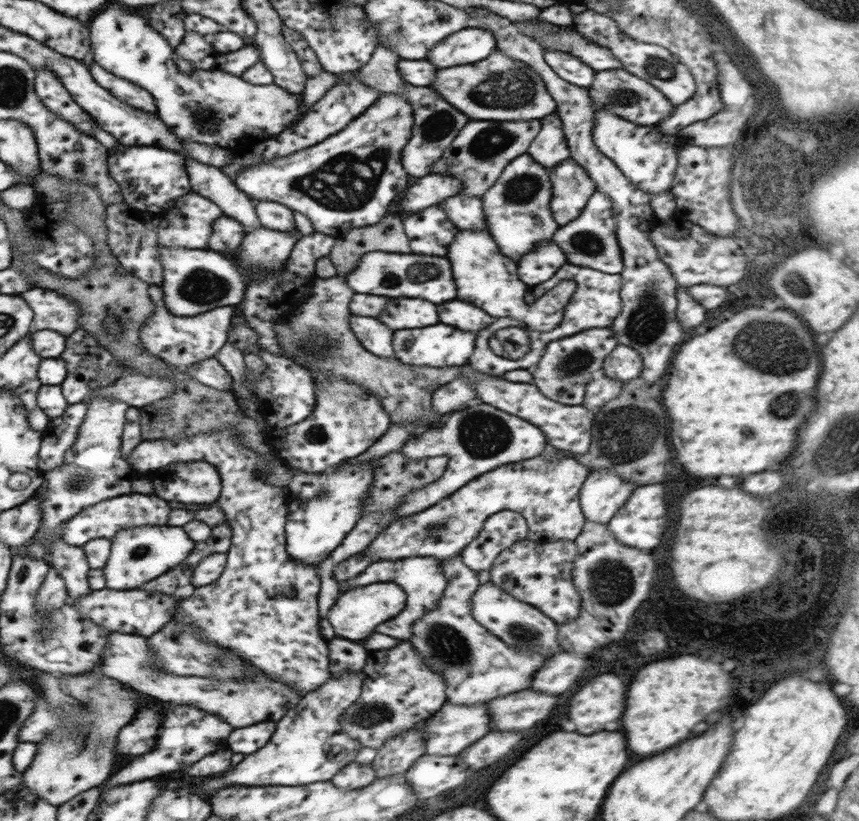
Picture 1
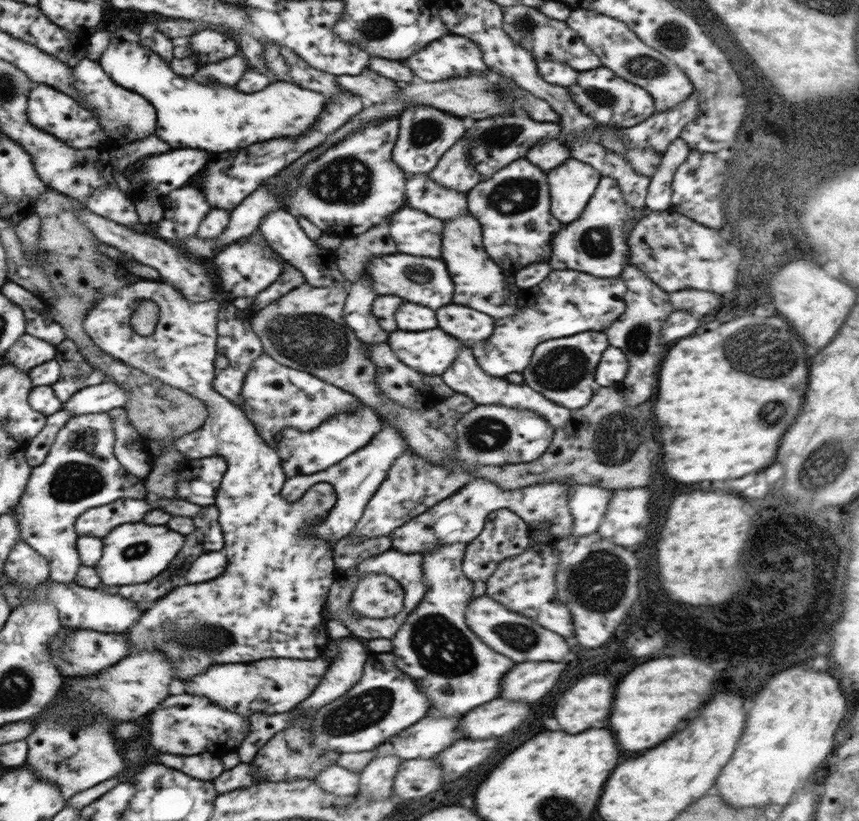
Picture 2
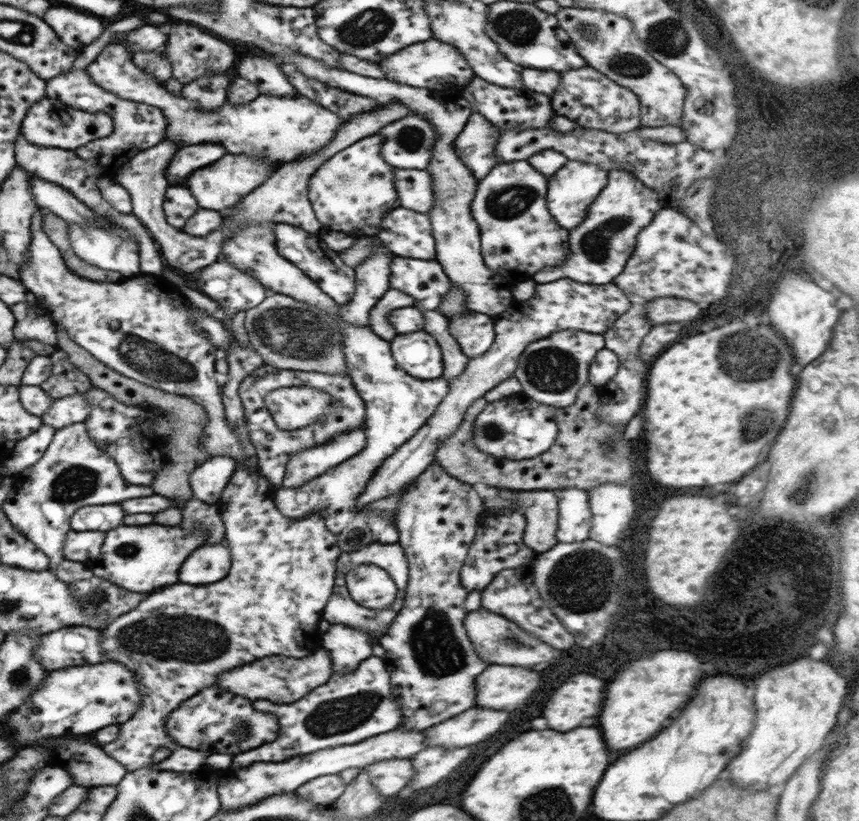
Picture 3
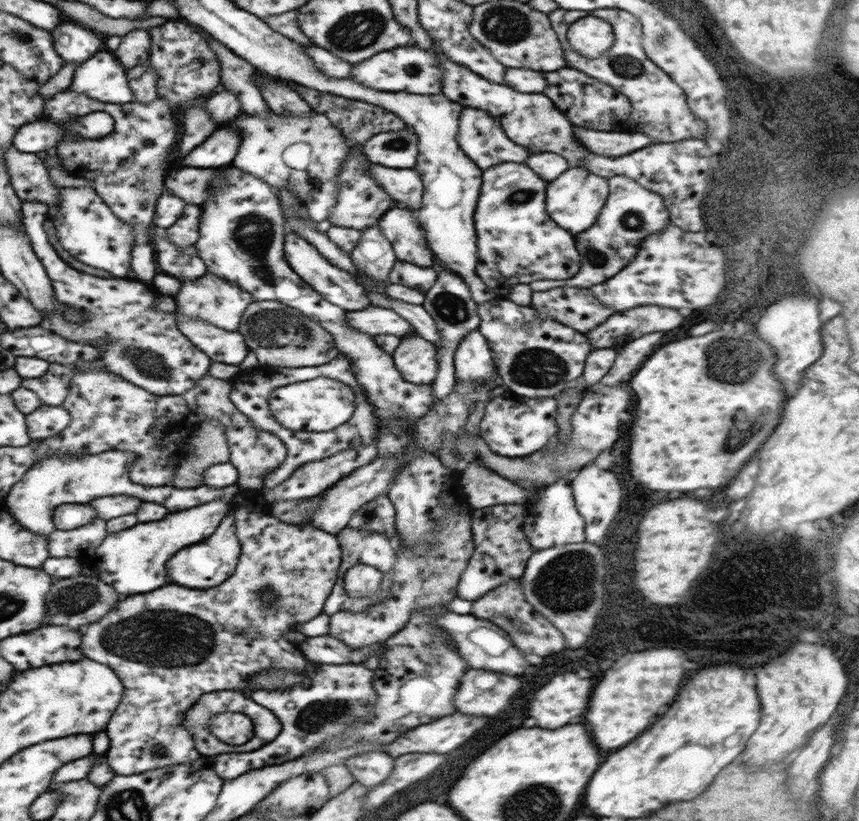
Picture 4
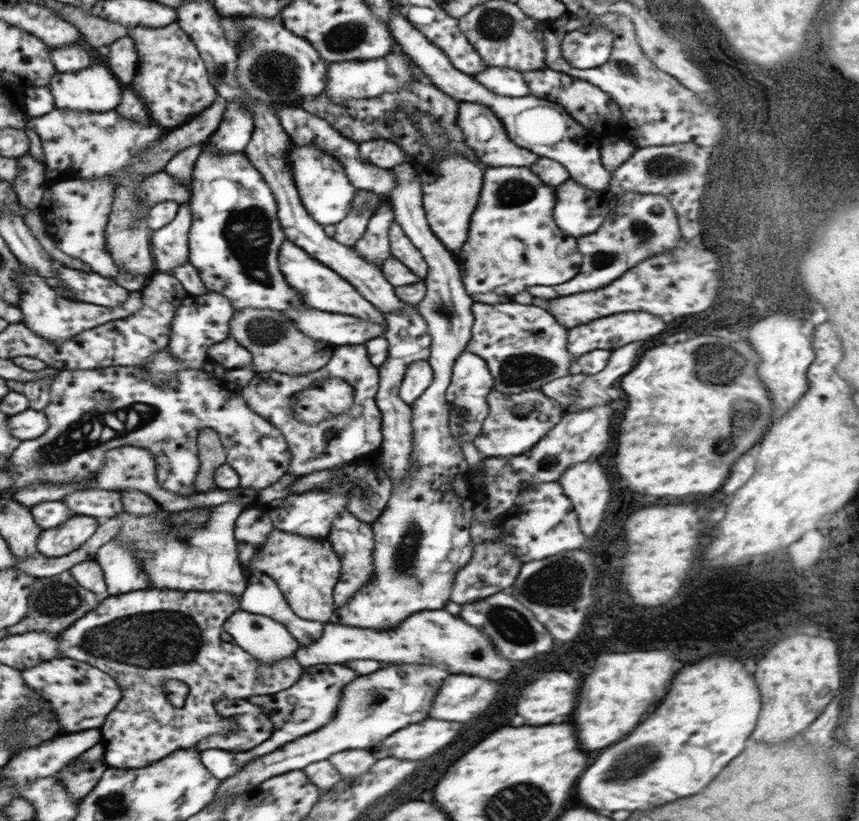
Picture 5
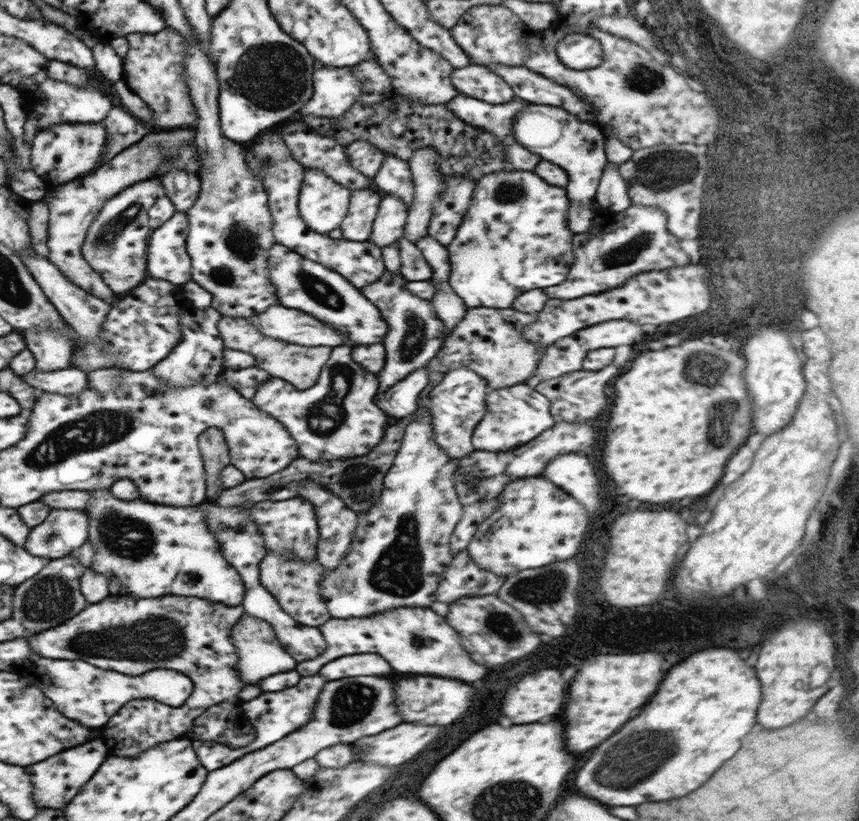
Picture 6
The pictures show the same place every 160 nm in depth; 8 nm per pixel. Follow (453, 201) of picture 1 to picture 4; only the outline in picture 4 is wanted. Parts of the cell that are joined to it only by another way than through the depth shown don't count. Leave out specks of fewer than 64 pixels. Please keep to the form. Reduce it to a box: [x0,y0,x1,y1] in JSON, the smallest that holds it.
[367,163,423,210]

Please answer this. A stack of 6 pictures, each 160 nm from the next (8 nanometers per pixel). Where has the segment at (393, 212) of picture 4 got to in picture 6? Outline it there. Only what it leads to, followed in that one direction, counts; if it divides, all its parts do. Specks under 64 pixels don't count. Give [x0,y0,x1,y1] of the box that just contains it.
[399,238,432,282]

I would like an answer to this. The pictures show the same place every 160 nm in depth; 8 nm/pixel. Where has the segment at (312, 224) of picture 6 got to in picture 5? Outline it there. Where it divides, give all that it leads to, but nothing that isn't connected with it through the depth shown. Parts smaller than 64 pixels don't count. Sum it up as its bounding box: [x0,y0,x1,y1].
[288,144,357,225]

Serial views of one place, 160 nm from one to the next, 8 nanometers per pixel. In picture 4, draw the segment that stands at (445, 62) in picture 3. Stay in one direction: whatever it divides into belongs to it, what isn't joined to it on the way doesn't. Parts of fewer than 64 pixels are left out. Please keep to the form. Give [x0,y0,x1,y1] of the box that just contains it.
[351,44,441,95]

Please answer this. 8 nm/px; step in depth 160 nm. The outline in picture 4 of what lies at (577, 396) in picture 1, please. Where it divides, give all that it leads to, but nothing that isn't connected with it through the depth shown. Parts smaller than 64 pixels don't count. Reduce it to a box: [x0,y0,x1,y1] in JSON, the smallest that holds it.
[477,296,594,398]

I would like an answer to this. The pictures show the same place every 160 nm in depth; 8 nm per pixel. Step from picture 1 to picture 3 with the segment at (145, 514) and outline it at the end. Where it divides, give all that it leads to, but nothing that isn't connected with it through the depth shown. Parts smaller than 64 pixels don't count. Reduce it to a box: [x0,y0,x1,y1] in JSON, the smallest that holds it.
[71,503,126,533]

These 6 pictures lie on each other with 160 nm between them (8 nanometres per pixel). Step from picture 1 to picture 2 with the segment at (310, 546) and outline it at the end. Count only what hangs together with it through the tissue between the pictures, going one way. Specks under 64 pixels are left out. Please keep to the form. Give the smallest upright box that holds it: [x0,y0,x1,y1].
[281,420,409,546]

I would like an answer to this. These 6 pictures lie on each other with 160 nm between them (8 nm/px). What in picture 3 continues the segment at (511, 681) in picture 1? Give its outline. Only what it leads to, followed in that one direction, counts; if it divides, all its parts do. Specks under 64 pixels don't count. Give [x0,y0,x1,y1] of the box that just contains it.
[380,462,488,730]

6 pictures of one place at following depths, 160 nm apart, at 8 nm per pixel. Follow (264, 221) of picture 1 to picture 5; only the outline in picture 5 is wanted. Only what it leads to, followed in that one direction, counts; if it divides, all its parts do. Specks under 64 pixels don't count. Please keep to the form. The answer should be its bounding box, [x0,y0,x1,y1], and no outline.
[278,241,384,324]

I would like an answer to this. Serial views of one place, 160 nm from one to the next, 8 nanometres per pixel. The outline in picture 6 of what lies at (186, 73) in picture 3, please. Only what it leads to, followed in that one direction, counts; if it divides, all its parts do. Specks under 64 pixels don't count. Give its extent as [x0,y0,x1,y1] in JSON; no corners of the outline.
[123,28,198,130]

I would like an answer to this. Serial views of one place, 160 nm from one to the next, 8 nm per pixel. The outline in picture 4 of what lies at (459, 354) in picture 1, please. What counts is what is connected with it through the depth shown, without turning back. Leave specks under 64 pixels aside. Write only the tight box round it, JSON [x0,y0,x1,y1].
[391,335,438,384]

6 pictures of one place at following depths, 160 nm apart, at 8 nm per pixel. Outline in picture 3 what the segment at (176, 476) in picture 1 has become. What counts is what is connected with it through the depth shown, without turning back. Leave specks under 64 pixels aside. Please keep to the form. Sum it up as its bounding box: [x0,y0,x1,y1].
[190,455,237,504]

